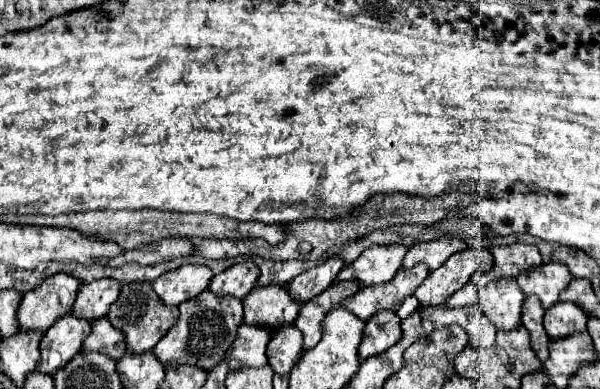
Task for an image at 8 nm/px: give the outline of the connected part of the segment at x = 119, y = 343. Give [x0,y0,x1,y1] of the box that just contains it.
[82,319,126,361]

